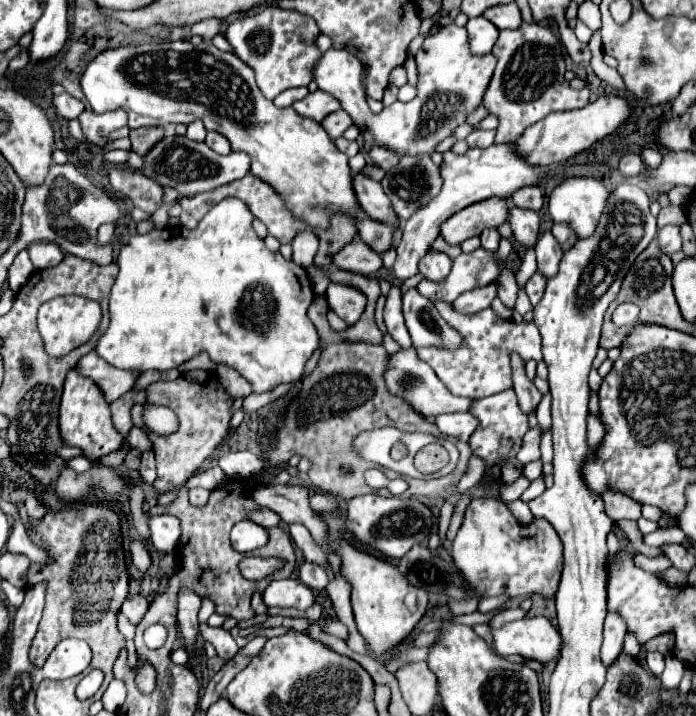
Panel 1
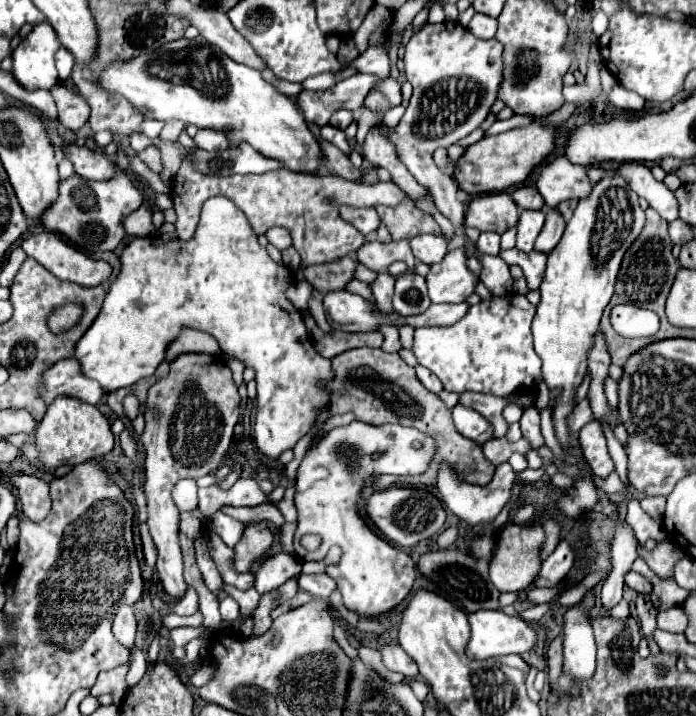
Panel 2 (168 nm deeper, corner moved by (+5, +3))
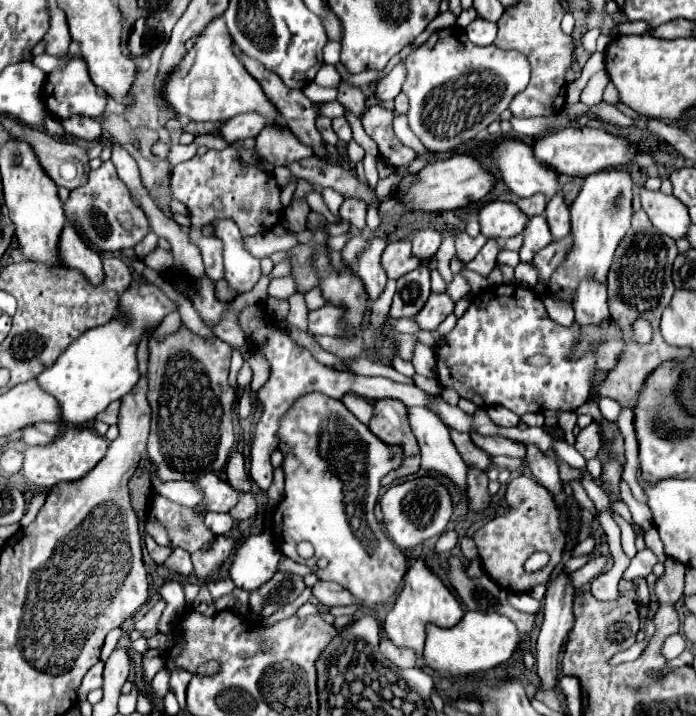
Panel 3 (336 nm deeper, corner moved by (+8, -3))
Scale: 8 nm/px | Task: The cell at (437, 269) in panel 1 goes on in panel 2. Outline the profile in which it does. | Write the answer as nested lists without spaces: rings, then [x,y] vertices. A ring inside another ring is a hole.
[[[423,233],[423,235],[417,235],[411,239],[411,249],[413,249],[415,259],[419,259],[427,265],[435,265],[445,257],[447,241],[441,235]]]

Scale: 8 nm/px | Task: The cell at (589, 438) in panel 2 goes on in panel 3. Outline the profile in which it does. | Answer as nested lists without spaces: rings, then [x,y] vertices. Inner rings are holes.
[[[590,423],[586,429],[582,429],[576,437],[576,443],[574,447],[582,453],[582,457],[586,461],[590,459],[596,459],[598,451],[600,451],[600,437],[598,437],[598,427],[596,423]]]

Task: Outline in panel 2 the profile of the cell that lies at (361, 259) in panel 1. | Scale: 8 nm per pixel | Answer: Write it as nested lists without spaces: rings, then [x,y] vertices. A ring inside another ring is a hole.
[[[371,241],[365,243],[359,251],[357,251],[357,261],[363,263],[365,267],[369,267],[375,273],[387,271],[391,263],[395,261],[403,261],[407,263],[409,269],[415,267],[415,257],[411,253],[409,241],[391,241],[391,243],[379,243],[379,241]]]

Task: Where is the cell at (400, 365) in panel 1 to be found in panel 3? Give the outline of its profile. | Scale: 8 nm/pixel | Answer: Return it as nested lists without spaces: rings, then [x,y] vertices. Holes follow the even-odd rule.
[[[488,407],[486,411],[488,411],[488,417],[500,427],[514,427],[520,421],[520,417],[514,411],[508,411],[506,407]]]

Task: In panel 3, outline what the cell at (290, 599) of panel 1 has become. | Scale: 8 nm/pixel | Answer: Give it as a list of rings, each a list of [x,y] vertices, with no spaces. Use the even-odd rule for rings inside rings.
[[[272,533],[250,535],[232,559],[230,579],[240,589],[256,591],[272,579],[278,569],[280,555],[280,547]]]

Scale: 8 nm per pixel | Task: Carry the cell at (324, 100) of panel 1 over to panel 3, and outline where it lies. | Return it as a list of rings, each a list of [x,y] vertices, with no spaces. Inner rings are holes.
[[[396,65],[390,73],[386,73],[384,77],[378,79],[372,95],[378,99],[378,101],[392,101],[396,99],[396,95],[400,93],[400,87],[404,83],[404,65]]]

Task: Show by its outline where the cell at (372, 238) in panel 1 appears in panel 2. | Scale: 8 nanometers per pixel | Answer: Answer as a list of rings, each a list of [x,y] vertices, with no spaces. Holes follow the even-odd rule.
[[[341,205],[339,215],[349,221],[355,229],[359,229],[363,235],[373,235],[373,231],[381,225],[381,219],[373,207],[349,207]]]

